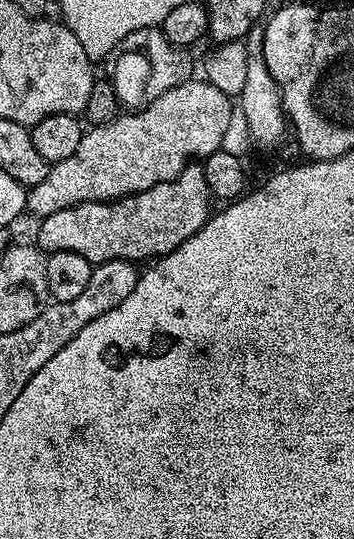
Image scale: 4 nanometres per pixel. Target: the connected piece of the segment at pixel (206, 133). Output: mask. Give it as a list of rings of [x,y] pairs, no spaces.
[[[187,79],[169,89],[148,107],[123,112],[108,123],[87,128],[75,153],[69,159],[51,165],[42,182],[29,186],[26,194],[27,210],[31,214],[34,212],[35,218],[41,219],[89,201],[119,201],[122,197],[131,197],[134,193],[151,189],[165,181],[174,181],[195,159],[205,159],[219,152],[223,148],[222,140],[230,129],[232,99],[210,81],[194,80]]]

